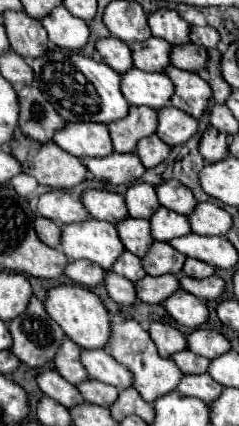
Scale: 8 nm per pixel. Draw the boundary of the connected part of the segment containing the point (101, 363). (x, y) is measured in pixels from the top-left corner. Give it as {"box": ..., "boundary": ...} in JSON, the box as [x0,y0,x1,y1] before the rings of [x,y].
{"box":[80,350,132,390],"boundary":[[[82,350],[80,362],[90,378],[112,384],[120,390],[130,388],[132,382],[130,372],[122,364],[118,364],[112,356],[108,356],[104,350]]]}

